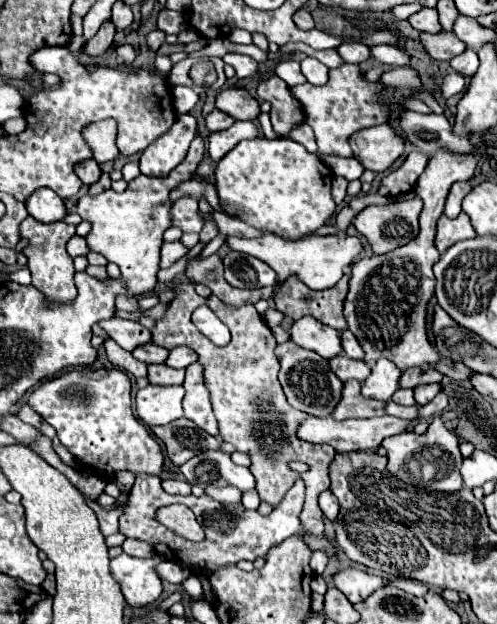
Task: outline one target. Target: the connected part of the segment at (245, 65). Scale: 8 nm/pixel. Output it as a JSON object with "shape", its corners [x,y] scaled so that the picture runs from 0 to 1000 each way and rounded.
{"shape":[[[453,87],[449,99],[469,106],[477,112],[477,125],[501,125],[501,122],[517,122],[521,119],[521,99],[509,96],[505,90],[489,90],[489,87]]]}

